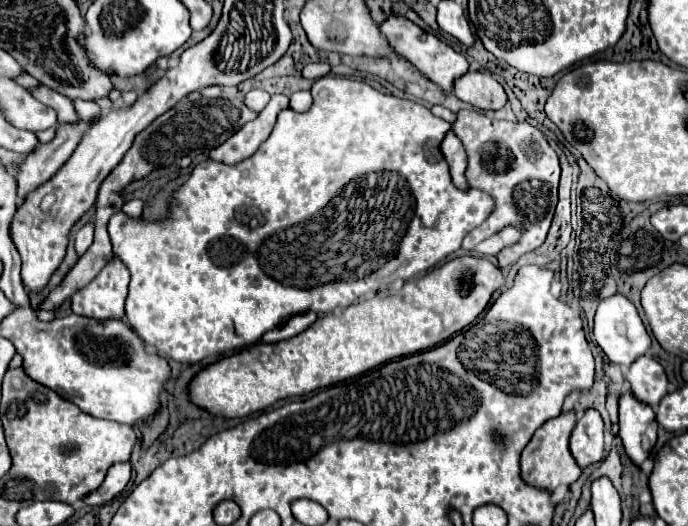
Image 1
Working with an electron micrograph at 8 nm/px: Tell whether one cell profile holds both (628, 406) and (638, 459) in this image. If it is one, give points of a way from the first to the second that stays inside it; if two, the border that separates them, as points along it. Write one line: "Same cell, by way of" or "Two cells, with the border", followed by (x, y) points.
Same cell, by way of (629, 433)

